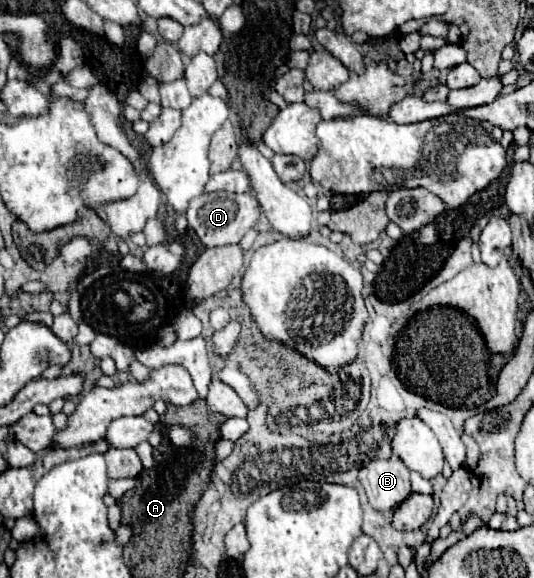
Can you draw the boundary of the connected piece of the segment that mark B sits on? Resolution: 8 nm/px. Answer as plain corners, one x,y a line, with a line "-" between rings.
397,456
375,460
361,468
359,482
365,488
371,506
379,512
391,512
411,494
409,470

